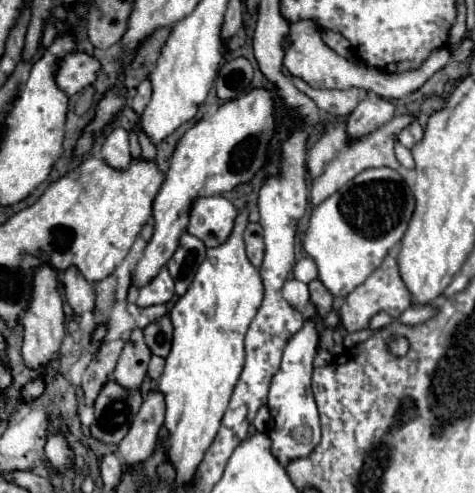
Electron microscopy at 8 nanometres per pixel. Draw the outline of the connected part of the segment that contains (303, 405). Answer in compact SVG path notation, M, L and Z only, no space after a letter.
M307 319L303 327L289 339L283 351L281 369L271 381L269 387L269 413L271 423L267 429L267 435L271 437L271 451L279 459L281 465L287 465L295 457L305 457L317 447L321 441L321 429L319 429L319 413L311 391L311 373L313 373L313 361L317 357L317 345L319 345L319 331L315 319Z

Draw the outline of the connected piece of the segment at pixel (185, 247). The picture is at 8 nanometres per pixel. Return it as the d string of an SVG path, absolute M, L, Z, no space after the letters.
M183 233L175 255L167 263L169 273L173 275L173 281L175 281L177 297L185 295L185 291L189 289L203 259L205 259L205 245L201 243L201 239L193 237L189 233Z

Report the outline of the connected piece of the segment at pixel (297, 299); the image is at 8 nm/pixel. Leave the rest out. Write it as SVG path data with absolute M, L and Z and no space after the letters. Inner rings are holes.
M287 279L285 281L285 285L283 285L283 297L297 311L303 311L307 307L307 303L311 301L307 285L301 283L301 281L297 281L297 279Z

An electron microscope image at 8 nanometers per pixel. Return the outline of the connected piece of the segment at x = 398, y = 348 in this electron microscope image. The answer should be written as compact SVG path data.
M394 337L391 341L390 351L396 357L402 357L409 349L408 341L404 337Z

